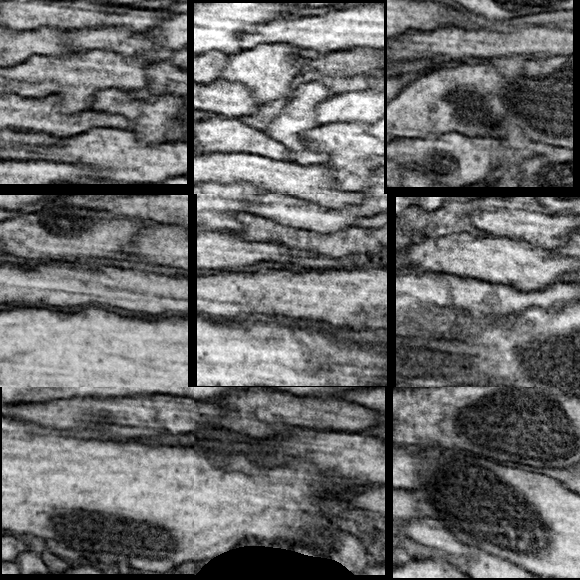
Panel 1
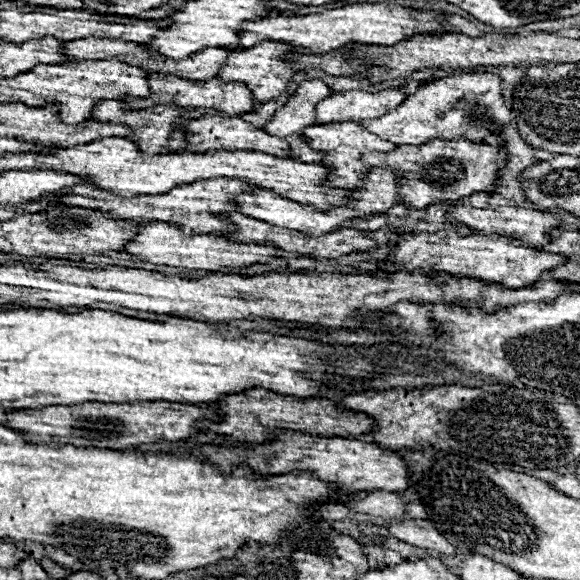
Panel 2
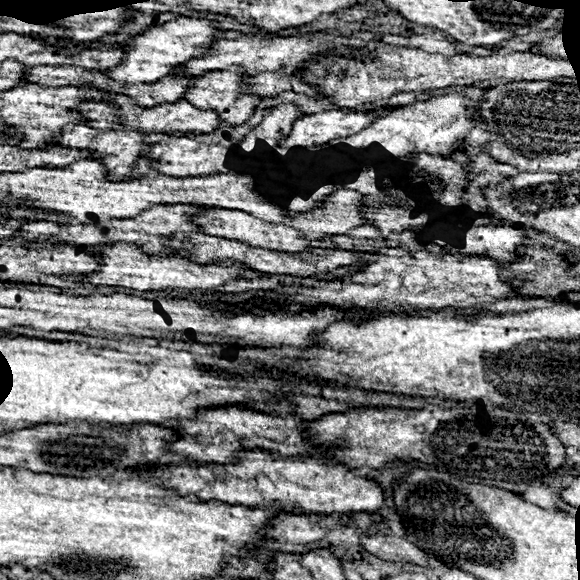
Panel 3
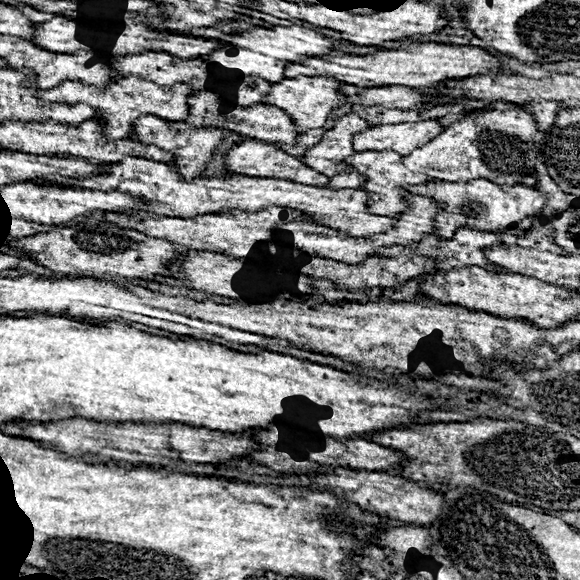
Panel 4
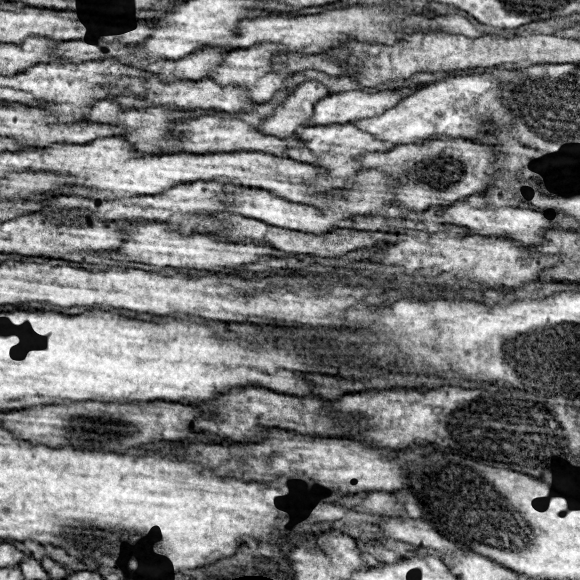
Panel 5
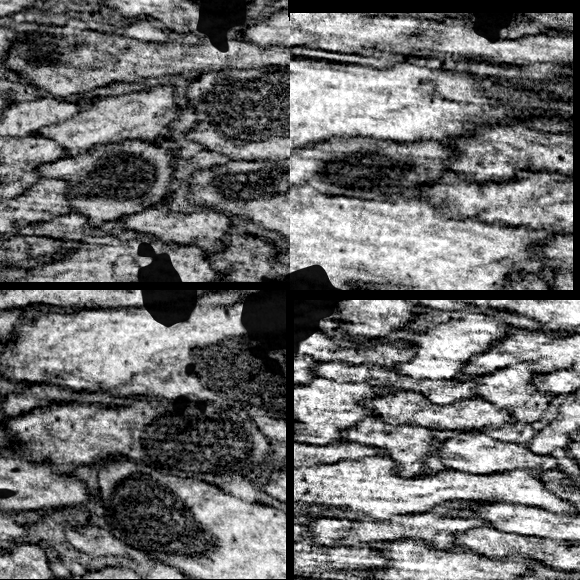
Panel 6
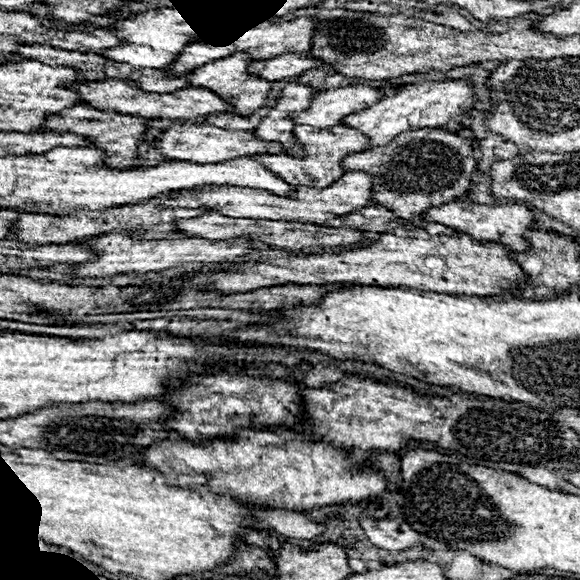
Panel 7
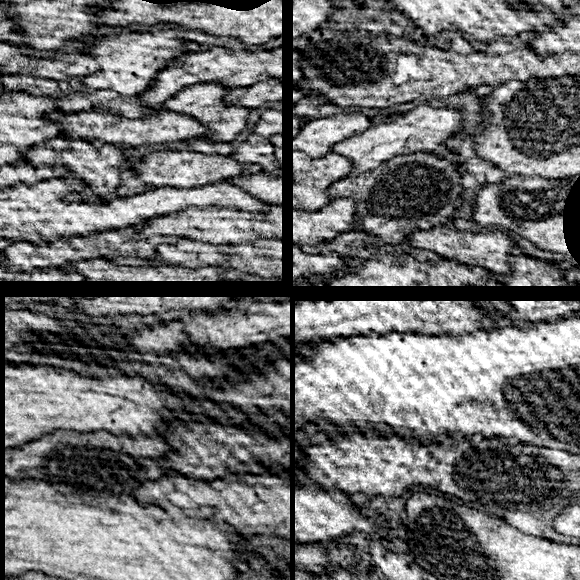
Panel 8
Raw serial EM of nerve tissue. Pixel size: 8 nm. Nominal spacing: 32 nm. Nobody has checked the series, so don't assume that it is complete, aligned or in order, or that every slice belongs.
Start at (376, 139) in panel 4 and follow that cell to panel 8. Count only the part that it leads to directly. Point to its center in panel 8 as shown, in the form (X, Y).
(317, 137)

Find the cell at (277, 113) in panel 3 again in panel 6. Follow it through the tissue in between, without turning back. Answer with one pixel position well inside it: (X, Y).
(552, 441)

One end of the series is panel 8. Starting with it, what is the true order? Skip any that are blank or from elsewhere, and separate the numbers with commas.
8, 7, 6, 3, 5, 2, 1, 4

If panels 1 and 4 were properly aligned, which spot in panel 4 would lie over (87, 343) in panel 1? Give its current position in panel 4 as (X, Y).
(103, 356)

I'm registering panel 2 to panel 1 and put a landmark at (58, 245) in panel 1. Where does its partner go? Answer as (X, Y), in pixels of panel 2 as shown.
(64, 244)

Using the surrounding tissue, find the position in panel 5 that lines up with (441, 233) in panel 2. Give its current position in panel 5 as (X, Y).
(441, 233)

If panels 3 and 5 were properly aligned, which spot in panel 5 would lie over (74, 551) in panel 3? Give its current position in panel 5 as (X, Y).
(88, 527)

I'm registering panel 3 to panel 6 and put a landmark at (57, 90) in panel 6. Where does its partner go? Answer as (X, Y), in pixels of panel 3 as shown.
(344, 103)

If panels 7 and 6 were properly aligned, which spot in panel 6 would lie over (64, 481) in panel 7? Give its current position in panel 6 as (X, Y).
(329, 220)

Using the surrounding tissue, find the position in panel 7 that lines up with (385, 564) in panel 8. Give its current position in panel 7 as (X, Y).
(372, 531)

